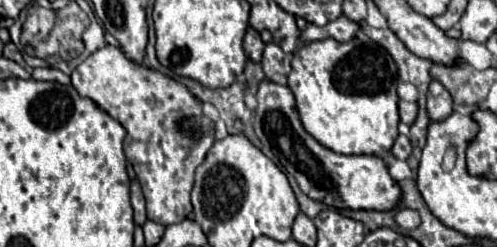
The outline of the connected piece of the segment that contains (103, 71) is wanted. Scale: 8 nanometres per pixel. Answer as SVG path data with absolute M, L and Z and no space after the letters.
M112 45L94 51L70 77L80 97L92 99L126 129L124 153L144 191L148 219L162 225L184 221L192 213L190 191L194 171L216 143L216 125L204 115L202 101L182 83L176 83L156 69L130 61L122 49Z

